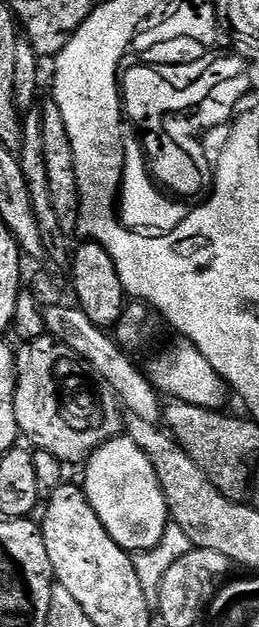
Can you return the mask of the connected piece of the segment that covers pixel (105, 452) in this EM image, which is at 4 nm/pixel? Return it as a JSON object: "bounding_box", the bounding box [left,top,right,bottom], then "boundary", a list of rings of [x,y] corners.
{"bounding_box":[82,435,170,551],"boundary":[[[121,435],[119,437],[115,437],[114,439],[110,439],[103,445],[102,448],[96,450],[95,453],[92,454],[91,457],[88,458],[86,462],[86,468],[88,470],[84,473],[84,481],[82,480],[82,488],[85,493],[88,495],[88,501],[94,507],[94,511],[100,516],[102,519],[102,523],[106,527],[108,534],[112,536],[113,539],[118,542],[118,544],[123,547],[123,549],[127,549],[129,551],[145,551],[155,548],[157,544],[159,544],[164,539],[164,533],[168,529],[170,524],[170,508],[168,504],[168,497],[164,493],[164,487],[160,482],[160,476],[156,473],[156,467],[152,460],[144,453],[142,447],[138,447],[138,443],[134,443],[132,438],[127,435]]]}

